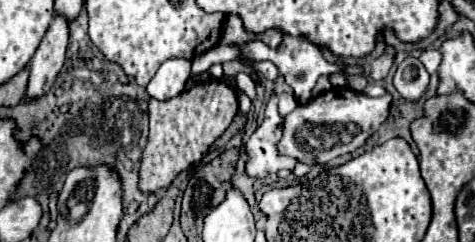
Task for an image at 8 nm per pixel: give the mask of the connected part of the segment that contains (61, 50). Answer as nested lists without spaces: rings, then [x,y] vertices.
[[[53,17],[53,23],[47,35],[43,37],[43,43],[39,45],[37,53],[31,59],[25,101],[41,97],[49,93],[49,89],[53,87],[55,77],[65,61],[67,37],[69,37],[69,23],[63,17]]]

